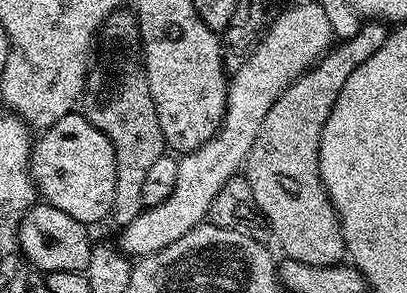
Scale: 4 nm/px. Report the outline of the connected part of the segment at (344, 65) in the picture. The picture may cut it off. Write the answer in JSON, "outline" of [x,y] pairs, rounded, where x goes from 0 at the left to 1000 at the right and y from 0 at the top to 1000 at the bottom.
{"outline":[[[904,72],[892,85],[897,92],[877,119],[860,123],[848,147],[828,143],[803,188],[794,188],[769,229],[717,280],[683,331],[683,345],[673,345],[604,546],[604,608],[614,618],[614,645],[624,645],[624,686],[634,686],[634,713],[649,730],[666,812],[688,826],[705,881],[742,891],[752,904],[826,911],[850,884],[835,744],[826,737],[821,700],[791,631],[781,509],[791,481],[791,440],[821,372],[821,345],[830,345],[830,317],[840,317],[840,290],[850,290],[860,249],[870,249],[889,208],[919,195],[919,181],[939,167],[956,126],[956,96],[941,75]]]}

